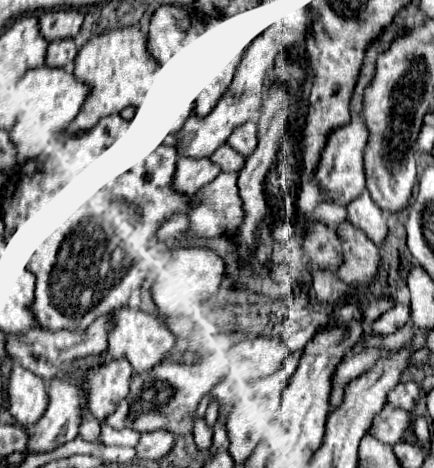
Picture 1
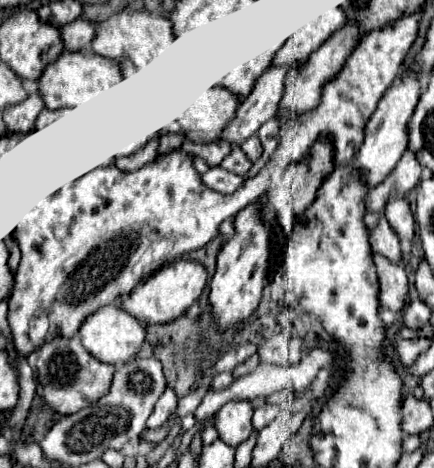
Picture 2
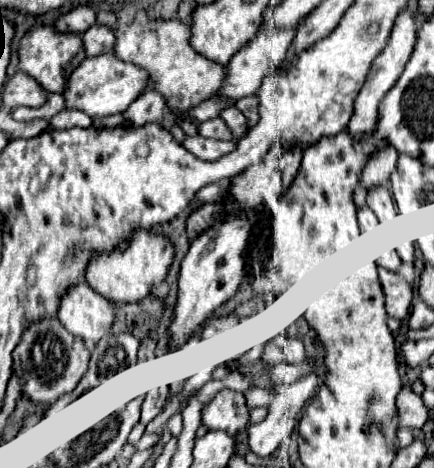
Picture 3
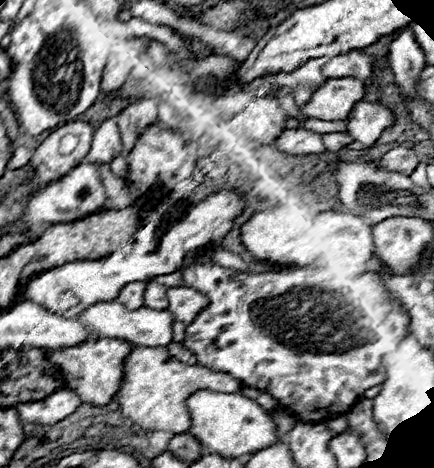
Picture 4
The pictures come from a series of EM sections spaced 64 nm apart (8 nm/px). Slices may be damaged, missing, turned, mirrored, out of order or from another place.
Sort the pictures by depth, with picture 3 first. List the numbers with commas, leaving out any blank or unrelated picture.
3, 2, 4, 1

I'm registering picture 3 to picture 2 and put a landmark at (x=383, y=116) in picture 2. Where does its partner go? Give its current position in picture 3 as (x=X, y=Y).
(x=367, y=89)

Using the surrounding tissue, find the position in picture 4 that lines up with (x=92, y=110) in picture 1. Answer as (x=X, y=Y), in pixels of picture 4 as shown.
(x=213, y=387)

